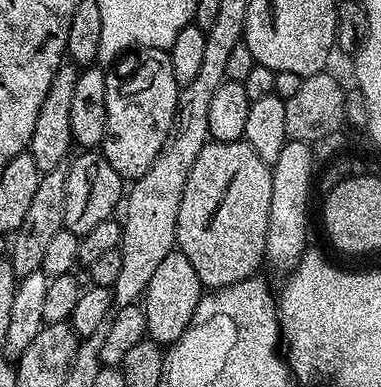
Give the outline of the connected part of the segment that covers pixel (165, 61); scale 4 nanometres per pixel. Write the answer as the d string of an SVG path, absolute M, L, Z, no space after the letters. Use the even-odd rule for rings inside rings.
M143 49L137 54L138 70L131 77L106 78L106 99L107 99L107 123L104 127L104 135L100 144L102 156L112 163L112 167L127 182L139 181L156 163L160 155L160 147L164 147L164 139L168 139L168 131L172 127L172 119L176 115L178 106L178 94L180 86L176 83L176 75L172 72L172 59L169 52L164 49Z

